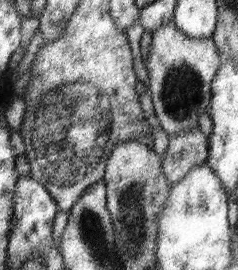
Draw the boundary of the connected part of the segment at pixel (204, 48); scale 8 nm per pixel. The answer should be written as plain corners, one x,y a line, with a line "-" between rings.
174,20
161,24
159,28
153,30
149,45
151,49
147,49
145,64
149,74
149,89
155,114
161,122
161,127
169,137
186,132
187,129
197,129
199,116
209,112
213,82
221,67
221,53
218,51
218,46
212,38
192,38
183,33
175,25

